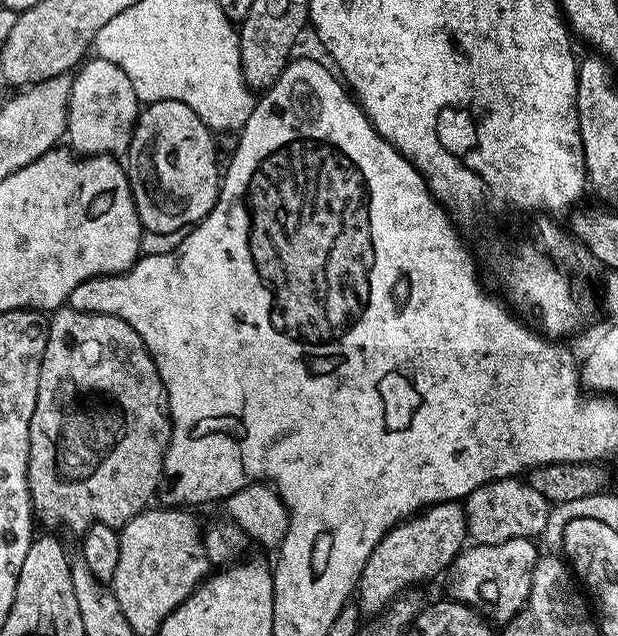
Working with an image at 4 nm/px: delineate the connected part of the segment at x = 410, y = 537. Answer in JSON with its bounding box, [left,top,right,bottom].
[357,502,468,617]

